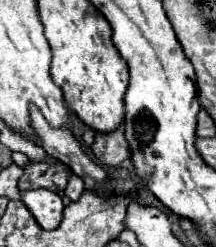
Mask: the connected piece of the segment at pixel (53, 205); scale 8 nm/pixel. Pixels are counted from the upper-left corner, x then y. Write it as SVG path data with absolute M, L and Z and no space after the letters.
M26 190L22 192L22 202L32 212L36 222L44 230L54 230L62 222L62 198L50 190Z

